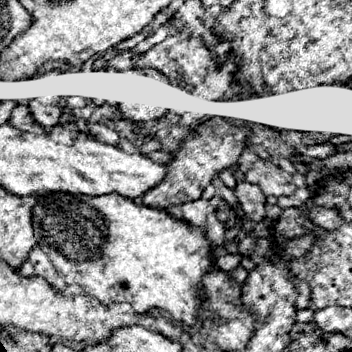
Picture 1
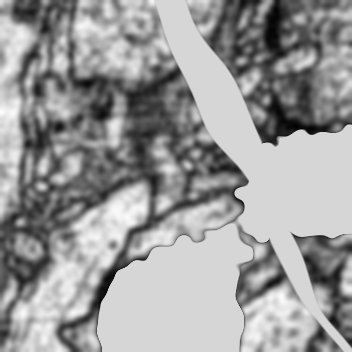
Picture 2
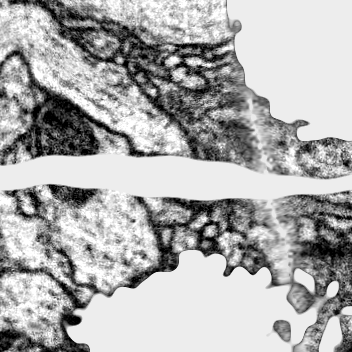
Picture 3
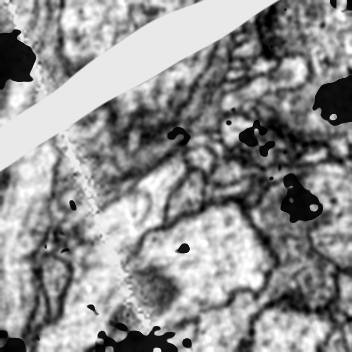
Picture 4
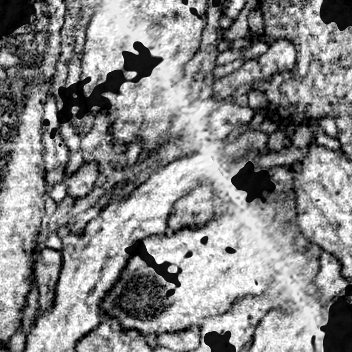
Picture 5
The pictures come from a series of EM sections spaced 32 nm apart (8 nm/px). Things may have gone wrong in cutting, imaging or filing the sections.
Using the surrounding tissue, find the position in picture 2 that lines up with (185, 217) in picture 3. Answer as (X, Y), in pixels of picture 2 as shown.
(181, 177)

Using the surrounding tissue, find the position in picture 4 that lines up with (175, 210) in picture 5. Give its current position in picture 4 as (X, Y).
(172, 205)

